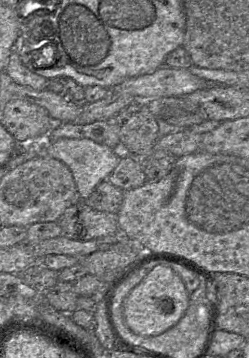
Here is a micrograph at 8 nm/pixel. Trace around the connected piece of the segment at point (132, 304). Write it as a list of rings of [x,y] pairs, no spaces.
[[[157,265],[126,296],[122,318],[134,333],[143,337],[157,336],[179,322],[189,306],[189,298],[181,278],[170,267]]]

